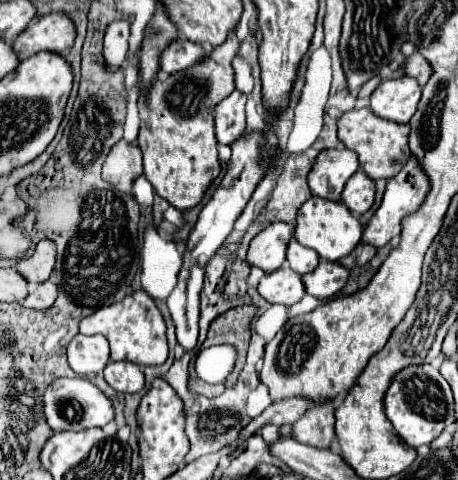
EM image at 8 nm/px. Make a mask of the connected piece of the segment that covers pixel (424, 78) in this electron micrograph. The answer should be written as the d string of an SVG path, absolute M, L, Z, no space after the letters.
M412 54L410 58L406 58L404 62L404 72L412 78L418 80L420 86L424 86L430 80L432 74L432 66L426 62L426 58L422 58L422 54Z

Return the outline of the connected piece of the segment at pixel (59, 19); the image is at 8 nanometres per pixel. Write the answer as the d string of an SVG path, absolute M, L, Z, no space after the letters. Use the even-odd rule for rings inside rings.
M50 12L36 18L16 40L14 50L20 60L30 58L36 52L48 50L64 54L72 48L76 38L76 26L66 12Z

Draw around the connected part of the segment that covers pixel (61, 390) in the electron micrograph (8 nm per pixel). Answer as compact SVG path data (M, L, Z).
M60 378L54 380L44 394L44 414L54 432L60 430L86 430L102 428L114 420L112 402L86 378Z

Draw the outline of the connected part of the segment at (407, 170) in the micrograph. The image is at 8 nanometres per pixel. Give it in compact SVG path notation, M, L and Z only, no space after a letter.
M412 156L406 162L406 166L402 166L402 170L394 178L388 180L384 200L382 200L380 208L374 212L374 216L370 218L370 222L366 224L364 234L362 234L362 242L372 244L376 248L386 246L394 236L398 236L402 232L402 218L406 214L414 214L422 206L428 190L430 190L430 180L426 178L426 174L422 174L422 166L418 166L418 160Z

